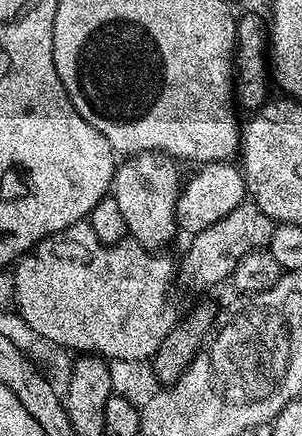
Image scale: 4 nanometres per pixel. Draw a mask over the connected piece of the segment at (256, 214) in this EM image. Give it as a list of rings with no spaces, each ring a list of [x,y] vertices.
[[[246,201],[238,205],[235,209],[231,209],[231,213],[227,213],[227,217],[223,217],[219,221],[215,221],[215,225],[203,229],[203,233],[192,236],[188,240],[189,248],[181,255],[181,263],[176,268],[175,275],[181,283],[189,291],[205,291],[208,287],[217,287],[221,282],[232,280],[233,270],[239,265],[239,261],[243,261],[243,257],[247,257],[247,253],[252,251],[260,251],[271,241],[271,233],[275,224],[271,217],[267,217],[267,213],[263,213],[263,209],[259,209],[252,201]]]

